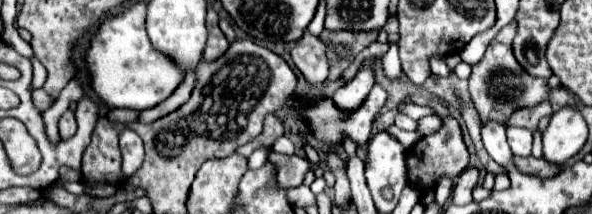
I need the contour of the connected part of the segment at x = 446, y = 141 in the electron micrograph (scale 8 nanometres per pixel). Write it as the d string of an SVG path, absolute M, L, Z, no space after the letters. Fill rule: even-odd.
M453 116L443 118L443 126L441 126L435 134L423 136L423 138L419 140L417 148L419 148L419 158L421 158L421 162L419 162L419 168L417 168L415 174L413 174L413 148L407 150L407 178L409 178L411 186L413 186L415 190L419 190L419 194L425 194L425 192L429 192L429 190L435 190L435 188L439 186L439 180L441 180L443 176L455 180L455 178L459 178L459 174L461 174L463 170L469 168L469 152L467 152L467 146L465 146L465 142L463 142L461 126L459 126L459 122L457 122Z

